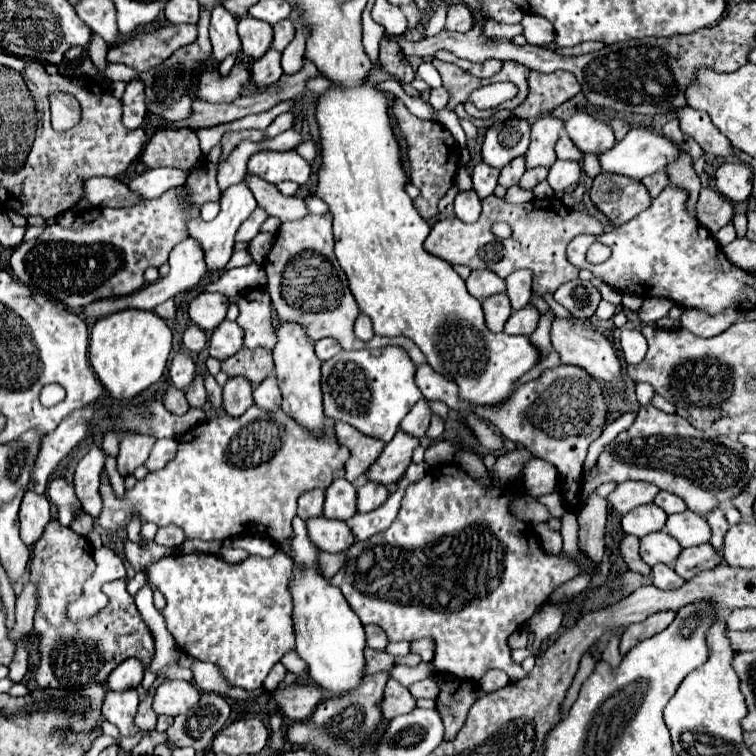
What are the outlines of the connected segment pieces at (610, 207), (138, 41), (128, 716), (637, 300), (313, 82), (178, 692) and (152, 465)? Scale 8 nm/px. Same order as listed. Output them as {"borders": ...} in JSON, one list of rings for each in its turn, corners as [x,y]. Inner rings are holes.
{"borders":[[[[601,172],[595,176],[591,200],[617,226],[635,218],[651,204],[651,196],[641,180],[611,172]]],[[[169,24],[143,30],[133,38],[111,46],[107,62],[121,62],[137,72],[147,72],[161,66],[181,46],[191,44],[197,38],[195,30],[195,24]]],[[[107,690],[101,706],[101,714],[105,720],[109,720],[119,728],[121,736],[135,736],[137,726],[133,724],[133,718],[137,712],[137,704],[139,700],[135,690],[123,690],[123,692]]],[[[631,293],[622,294],[622,305],[624,309],[630,310],[632,312],[638,312],[642,306],[643,298],[640,296],[635,296]]],[[[317,76],[317,78],[307,80],[307,90],[311,90],[313,94],[321,94],[321,92],[325,92],[329,86],[331,86],[331,82],[329,82],[327,78],[323,78],[323,76]]],[[[167,680],[163,686],[157,688],[153,696],[153,708],[157,714],[165,716],[179,716],[195,708],[199,704],[199,690],[185,680]]],[[[161,438],[161,440],[157,440],[153,444],[153,448],[151,448],[151,454],[149,454],[147,462],[145,462],[145,468],[149,472],[163,468],[175,456],[175,452],[177,452],[177,442],[173,438]]]]}

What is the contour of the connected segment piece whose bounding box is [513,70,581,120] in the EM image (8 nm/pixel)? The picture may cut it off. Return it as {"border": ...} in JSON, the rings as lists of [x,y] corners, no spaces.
{"border":[[[529,70],[527,76],[529,94],[521,106],[513,110],[513,116],[517,118],[539,118],[565,100],[573,98],[577,92],[581,92],[581,84],[571,72],[551,72],[543,74],[537,70]]]}

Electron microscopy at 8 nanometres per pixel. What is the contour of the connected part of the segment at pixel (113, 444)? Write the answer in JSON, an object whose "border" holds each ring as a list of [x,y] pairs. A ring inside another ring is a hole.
{"border":[[[111,430],[111,432],[107,432],[103,436],[103,450],[105,450],[107,456],[117,456],[117,452],[119,452],[119,436],[117,436],[115,430]]]}

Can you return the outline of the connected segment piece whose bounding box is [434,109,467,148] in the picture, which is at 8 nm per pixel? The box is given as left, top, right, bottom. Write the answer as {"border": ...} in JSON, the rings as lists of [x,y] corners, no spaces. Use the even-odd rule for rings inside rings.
{"border":[[[434,109],[434,119],[443,124],[451,132],[455,142],[461,148],[466,147],[467,137],[454,111],[448,109],[439,111]]]}

